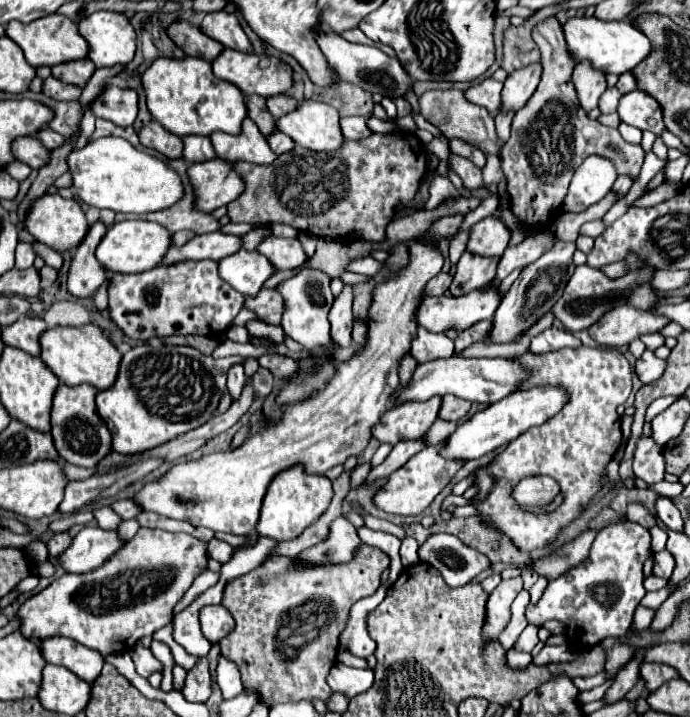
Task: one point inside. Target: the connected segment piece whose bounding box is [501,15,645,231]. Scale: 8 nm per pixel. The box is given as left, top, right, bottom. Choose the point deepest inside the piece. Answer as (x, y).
(550, 137)

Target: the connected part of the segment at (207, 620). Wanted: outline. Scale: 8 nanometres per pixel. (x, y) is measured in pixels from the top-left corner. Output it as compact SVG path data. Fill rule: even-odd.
M223 605L203 607L199 613L199 619L201 619L201 631L211 643L221 641L227 633L235 629L235 619Z

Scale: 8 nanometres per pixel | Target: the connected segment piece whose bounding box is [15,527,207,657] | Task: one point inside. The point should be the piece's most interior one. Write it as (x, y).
(87, 608)

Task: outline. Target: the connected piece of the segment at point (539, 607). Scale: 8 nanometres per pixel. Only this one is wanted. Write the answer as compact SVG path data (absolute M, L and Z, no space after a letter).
M625 521L601 529L591 545L589 557L561 577L549 581L541 603L527 605L527 623L543 627L545 621L555 619L565 625L575 625L577 635L589 643L599 643L611 635L625 635L631 625L633 611L645 597L643 565L649 555L651 537L639 523Z

